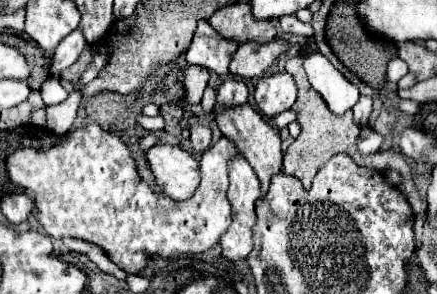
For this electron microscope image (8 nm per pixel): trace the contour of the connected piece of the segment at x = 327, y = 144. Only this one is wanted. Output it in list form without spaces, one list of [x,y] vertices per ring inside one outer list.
[[[290,57],[286,61],[286,71],[292,73],[292,77],[298,83],[298,99],[296,105],[292,107],[296,111],[296,121],[300,123],[300,135],[294,139],[294,143],[288,147],[284,155],[284,173],[298,177],[304,185],[304,189],[310,189],[314,175],[318,169],[336,153],[346,153],[352,159],[358,157],[357,141],[360,129],[354,127],[352,110],[348,110],[342,117],[332,115],[324,103],[324,99],[312,89],[308,83],[308,77],[302,69],[302,59],[300,57]]]

